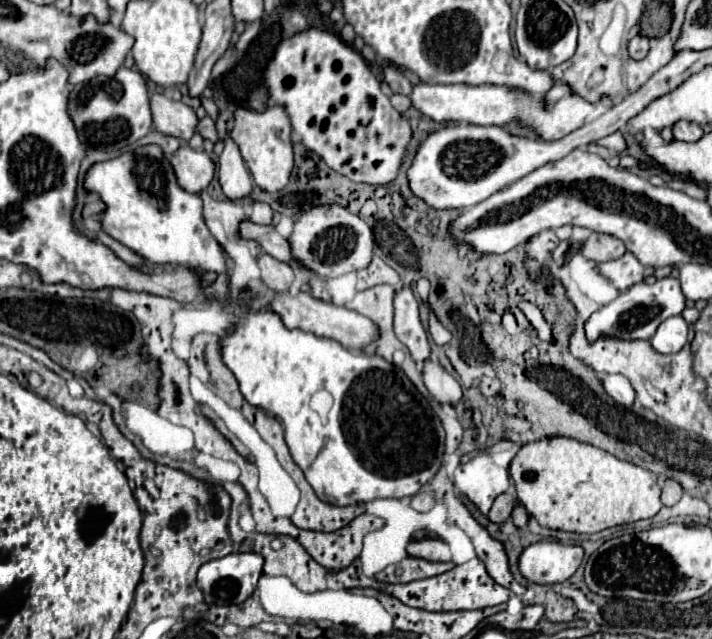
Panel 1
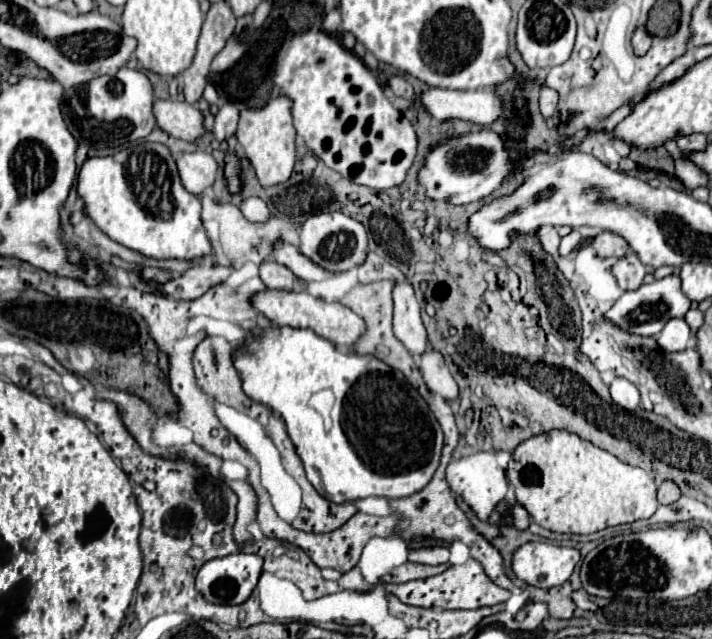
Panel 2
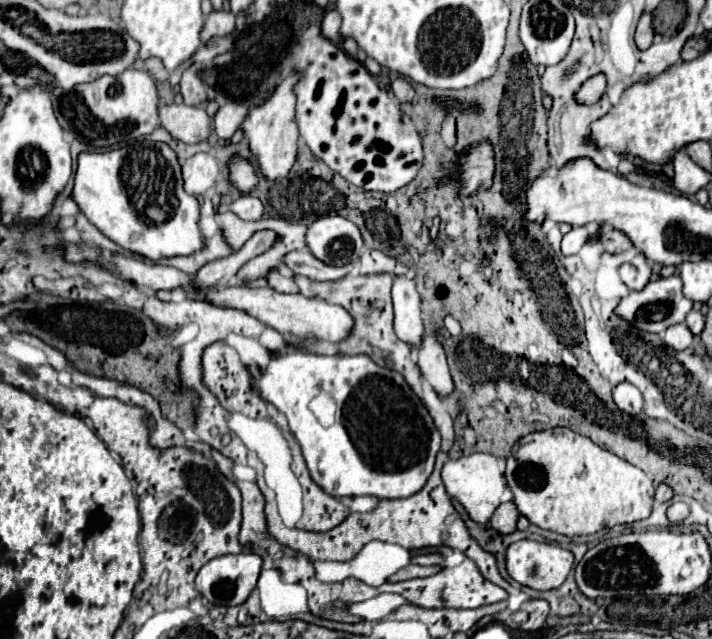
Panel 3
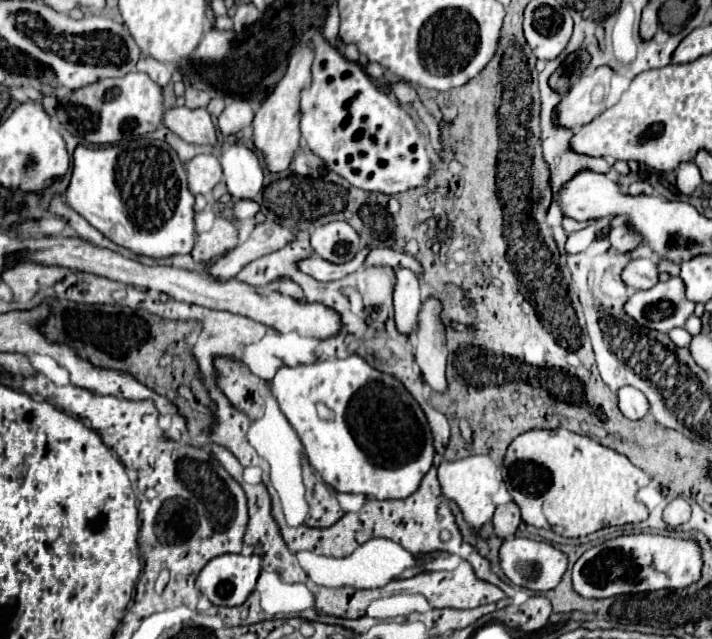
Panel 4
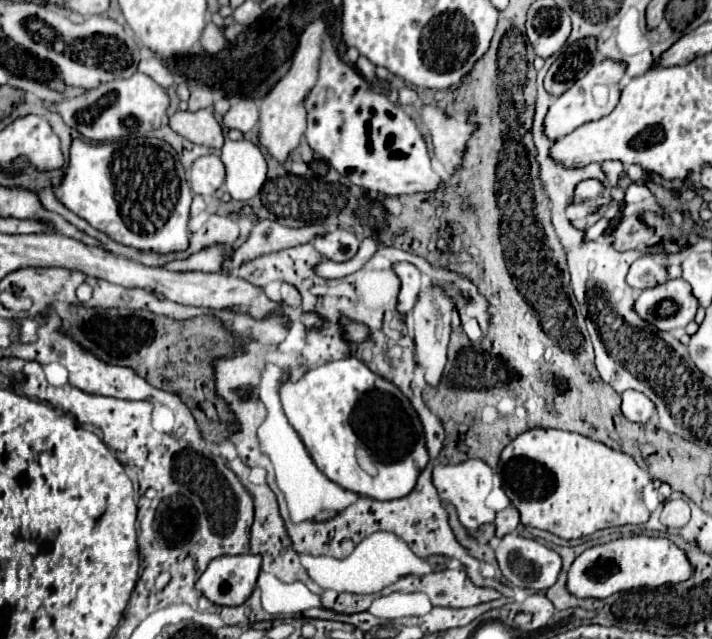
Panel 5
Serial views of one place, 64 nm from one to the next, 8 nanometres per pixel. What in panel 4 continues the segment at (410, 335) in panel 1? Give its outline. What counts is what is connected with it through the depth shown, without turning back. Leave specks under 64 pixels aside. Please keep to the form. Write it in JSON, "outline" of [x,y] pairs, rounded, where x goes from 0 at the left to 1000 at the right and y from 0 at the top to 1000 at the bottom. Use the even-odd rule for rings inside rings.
{"outline":[[[556,423],[553,448],[553,488],[556,513],[562,523],[576,526],[587,513],[587,488],[593,479],[587,432],[576,423]]]}

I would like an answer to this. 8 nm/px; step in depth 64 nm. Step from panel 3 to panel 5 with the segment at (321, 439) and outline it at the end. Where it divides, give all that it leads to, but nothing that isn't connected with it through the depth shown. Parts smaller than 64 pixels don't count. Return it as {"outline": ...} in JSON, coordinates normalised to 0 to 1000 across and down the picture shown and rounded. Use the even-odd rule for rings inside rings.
{"outline":[[[497,557],[483,560],[483,563],[458,567],[447,576],[438,576],[427,588],[421,588],[416,598],[407,588],[396,592],[393,595],[393,629],[396,629],[404,660],[419,676],[419,682],[424,682],[424,692],[433,710],[438,714],[441,726],[449,732],[452,742],[461,745],[461,751],[466,751],[483,767],[492,767],[492,770],[500,770],[506,776],[517,776],[525,782],[567,779],[573,776],[573,770],[579,770],[590,739],[598,732],[604,720],[596,670],[576,626],[565,617],[565,610],[556,601],[525,585],[508,563]],[[500,698],[508,698],[511,704],[517,704],[531,736],[528,745],[520,745],[503,729]]]}

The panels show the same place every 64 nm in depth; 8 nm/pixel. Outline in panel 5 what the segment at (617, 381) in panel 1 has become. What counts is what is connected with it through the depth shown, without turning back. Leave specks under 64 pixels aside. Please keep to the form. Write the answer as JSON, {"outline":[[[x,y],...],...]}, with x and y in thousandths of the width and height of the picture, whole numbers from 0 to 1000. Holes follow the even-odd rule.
{"outline":[[[876,610],[874,613],[874,648],[885,660],[907,660],[919,648],[919,632],[902,613]]]}

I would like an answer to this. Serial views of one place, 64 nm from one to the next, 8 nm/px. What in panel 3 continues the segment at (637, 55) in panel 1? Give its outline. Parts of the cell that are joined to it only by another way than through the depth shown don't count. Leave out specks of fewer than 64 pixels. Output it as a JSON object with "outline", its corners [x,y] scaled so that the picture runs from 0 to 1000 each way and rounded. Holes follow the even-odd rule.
{"outline":[[[904,22],[902,31],[896,34],[893,53],[890,53],[890,66],[896,72],[896,78],[907,78],[916,69],[919,59],[919,47],[916,47],[916,22]]]}

